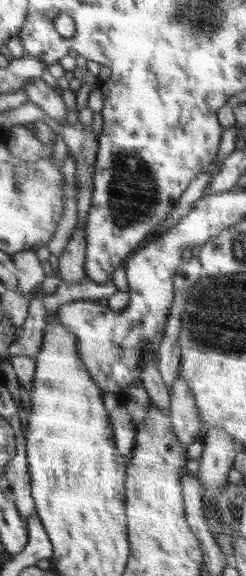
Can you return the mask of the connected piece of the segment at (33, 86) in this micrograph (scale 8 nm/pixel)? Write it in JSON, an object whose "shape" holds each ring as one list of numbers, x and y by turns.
{"shape":[[42,78,29,80,23,90,27,93,28,100,40,106,55,124,67,122,67,107,61,95,55,93,54,88,47,85]]}

